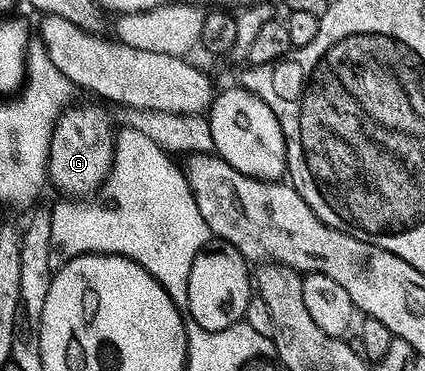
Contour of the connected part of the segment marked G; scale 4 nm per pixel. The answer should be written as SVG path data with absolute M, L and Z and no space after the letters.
M86 102L83 106L73 106L63 110L54 124L54 136L50 139L48 178L52 186L62 193L59 195L82 200L93 195L110 175L110 167L114 165L116 125L105 110L105 105L93 106Z

